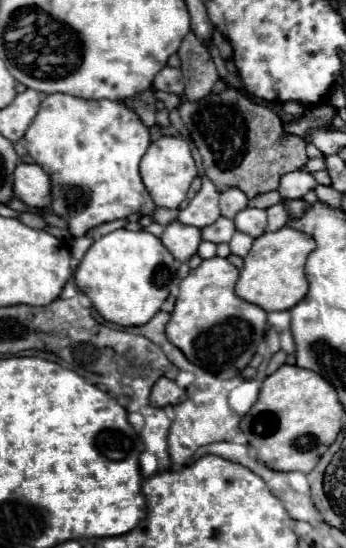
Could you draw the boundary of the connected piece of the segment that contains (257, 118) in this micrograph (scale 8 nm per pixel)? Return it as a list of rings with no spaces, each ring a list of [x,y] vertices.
[[[233,88],[209,94],[197,102],[185,100],[179,112],[199,150],[205,176],[219,192],[239,188],[251,200],[263,192],[277,190],[283,174],[301,170],[309,160],[303,138],[287,136],[279,116],[271,108],[253,104]]]

